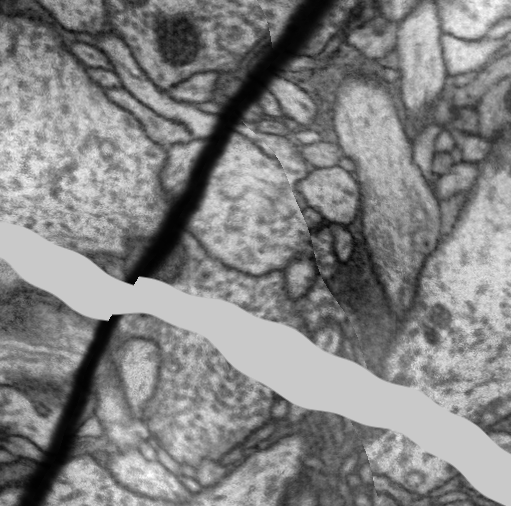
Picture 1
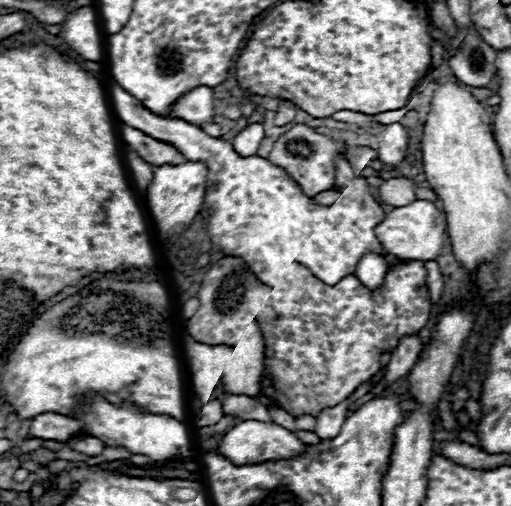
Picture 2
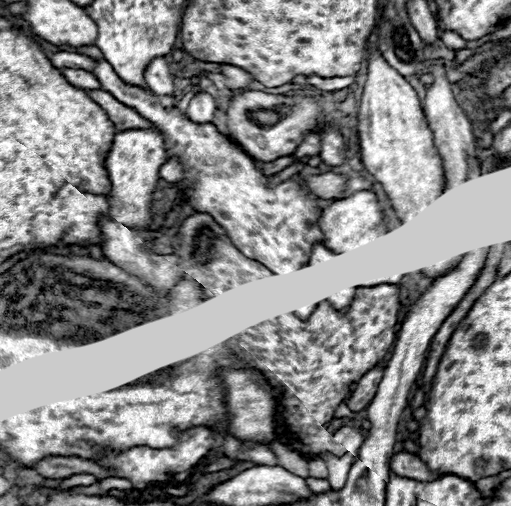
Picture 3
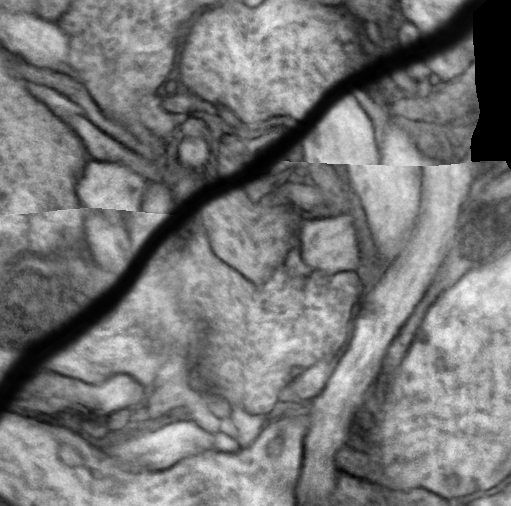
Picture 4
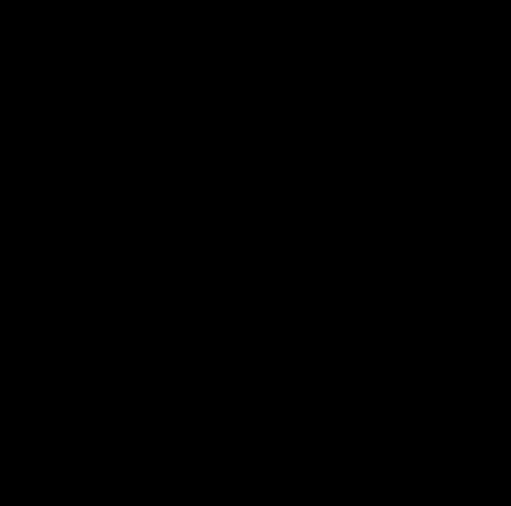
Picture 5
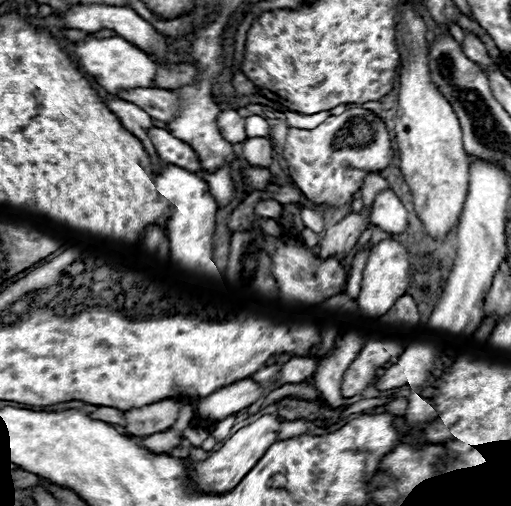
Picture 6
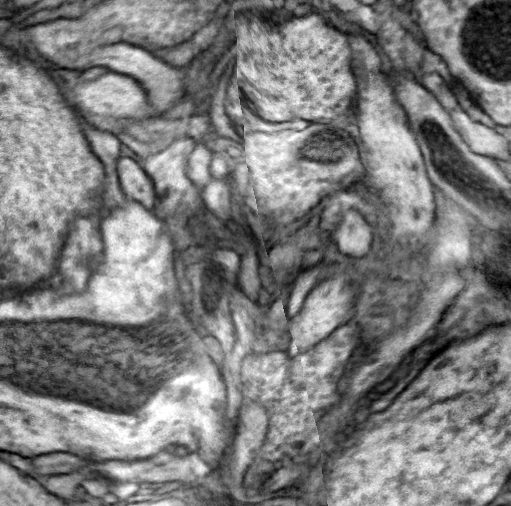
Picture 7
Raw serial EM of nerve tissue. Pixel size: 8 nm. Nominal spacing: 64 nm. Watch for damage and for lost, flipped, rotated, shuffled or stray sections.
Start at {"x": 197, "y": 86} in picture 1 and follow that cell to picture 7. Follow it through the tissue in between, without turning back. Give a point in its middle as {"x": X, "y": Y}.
{"x": 199, "y": 169}

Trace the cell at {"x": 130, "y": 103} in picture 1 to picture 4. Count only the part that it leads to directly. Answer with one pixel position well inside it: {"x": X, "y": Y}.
{"x": 101, "y": 148}

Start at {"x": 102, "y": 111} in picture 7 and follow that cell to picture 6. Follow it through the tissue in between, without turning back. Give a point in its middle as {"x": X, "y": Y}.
{"x": 113, "y": 64}

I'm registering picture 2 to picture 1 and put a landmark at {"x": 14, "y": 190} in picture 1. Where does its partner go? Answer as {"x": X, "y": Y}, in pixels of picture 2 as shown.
{"x": 52, "y": 214}

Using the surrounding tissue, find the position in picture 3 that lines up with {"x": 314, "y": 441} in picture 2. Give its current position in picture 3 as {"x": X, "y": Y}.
{"x": 327, "y": 489}

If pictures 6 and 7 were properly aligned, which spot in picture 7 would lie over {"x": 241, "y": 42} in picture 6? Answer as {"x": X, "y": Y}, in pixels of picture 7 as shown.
{"x": 227, "y": 76}

